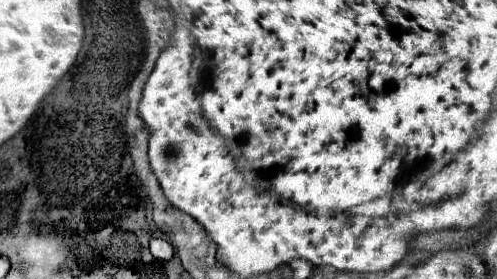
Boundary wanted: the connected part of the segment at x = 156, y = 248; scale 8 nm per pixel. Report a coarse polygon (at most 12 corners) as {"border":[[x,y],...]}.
{"border":[[151,239],[151,255],[159,261],[173,257],[173,247],[167,239]]}

